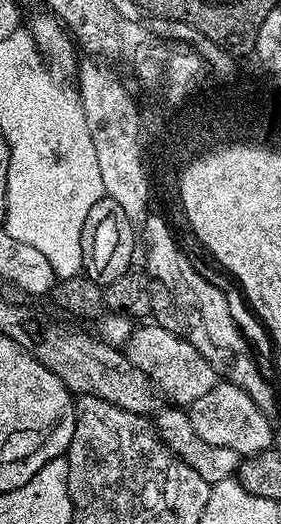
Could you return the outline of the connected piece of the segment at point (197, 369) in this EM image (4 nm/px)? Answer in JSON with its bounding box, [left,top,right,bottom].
[124,324,220,408]

